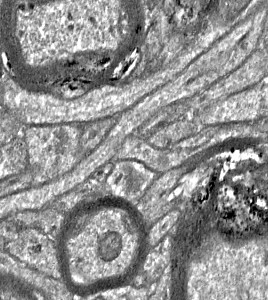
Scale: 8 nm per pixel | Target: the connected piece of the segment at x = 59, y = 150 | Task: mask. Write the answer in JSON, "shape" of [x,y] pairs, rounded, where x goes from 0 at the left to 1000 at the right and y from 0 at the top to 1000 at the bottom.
{"shape":[[[287,413],[104,417],[82,427],[104,510],[104,560],[119,570],[116,620],[149,620],[257,570],[313,523],[302,507],[299,460],[306,420]]]}

